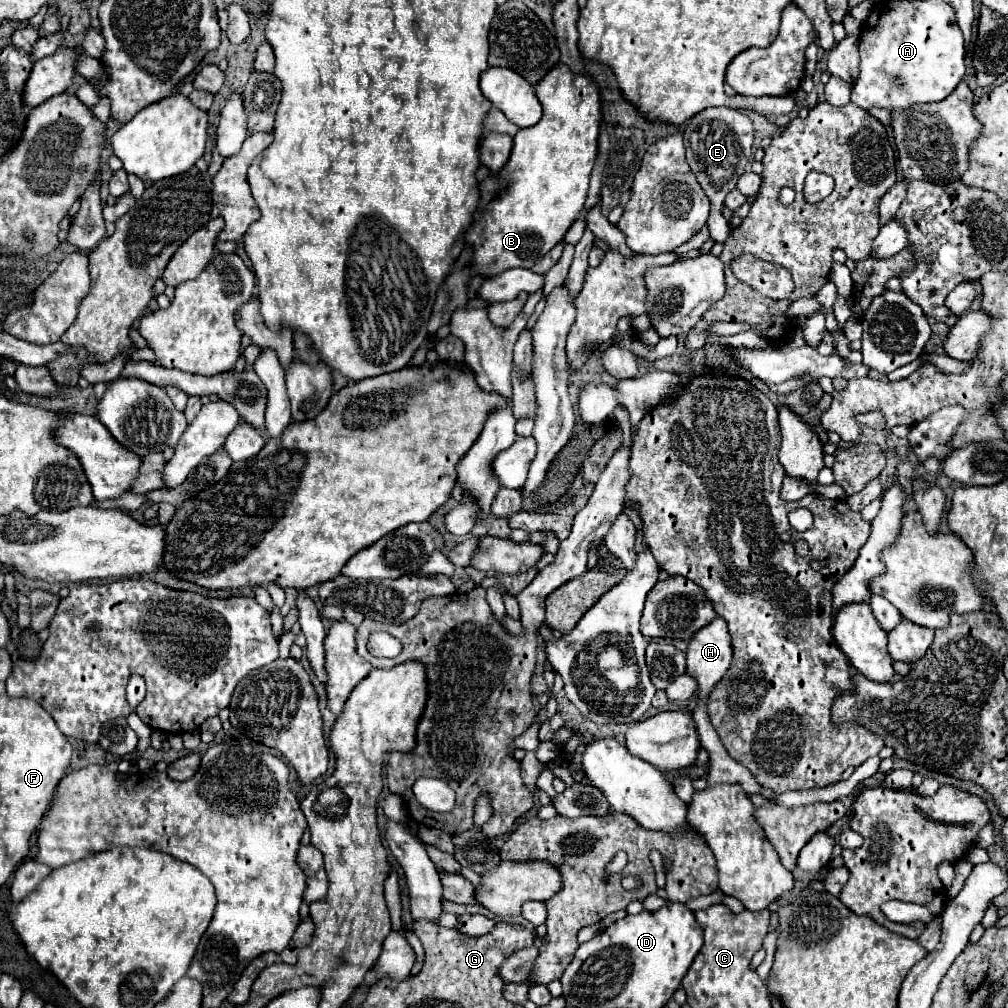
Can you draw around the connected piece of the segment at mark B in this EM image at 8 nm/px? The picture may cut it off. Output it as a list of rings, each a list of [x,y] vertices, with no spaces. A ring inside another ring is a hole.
[[[557,64],[547,76],[535,84],[535,94],[543,106],[543,118],[513,138],[513,152],[505,168],[497,176],[489,176],[479,184],[481,202],[473,216],[473,224],[465,232],[465,240],[473,244],[475,254],[471,266],[483,276],[495,276],[507,268],[531,268],[559,240],[583,210],[589,174],[597,158],[597,138],[601,128],[601,92],[589,76],[573,74],[565,64]]]

